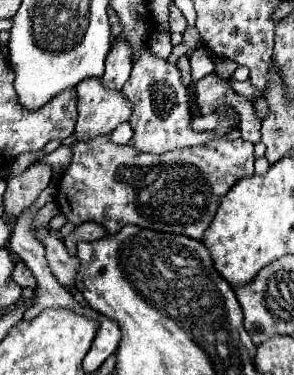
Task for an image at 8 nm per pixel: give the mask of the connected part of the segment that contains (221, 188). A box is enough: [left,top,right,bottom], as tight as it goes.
[59,103,255,239]

